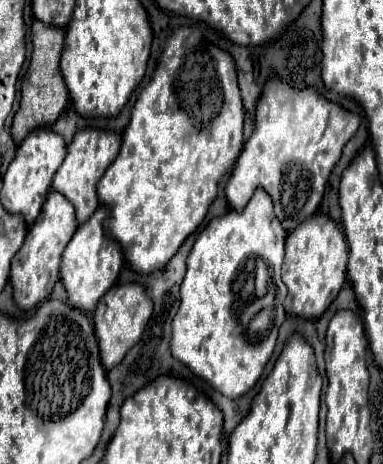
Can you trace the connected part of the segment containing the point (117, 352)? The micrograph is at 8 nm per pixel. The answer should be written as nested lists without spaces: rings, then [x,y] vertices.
[[[122,284],[122,286],[112,286],[104,298],[100,298],[96,312],[94,312],[94,330],[100,342],[100,360],[106,370],[114,368],[116,364],[122,362],[126,352],[142,338],[144,326],[152,316],[152,300],[146,294],[146,286],[142,284]]]

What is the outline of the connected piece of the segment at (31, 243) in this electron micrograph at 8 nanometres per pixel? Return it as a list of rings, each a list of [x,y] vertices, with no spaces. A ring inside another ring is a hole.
[[[52,190],[48,194],[48,200],[44,202],[44,210],[40,212],[40,218],[36,218],[36,222],[30,226],[24,246],[12,258],[10,282],[14,288],[14,302],[18,308],[30,310],[32,306],[48,298],[48,294],[52,292],[52,286],[60,276],[62,252],[72,240],[76,228],[78,228],[78,222],[76,222],[76,212],[72,204],[60,192]]]

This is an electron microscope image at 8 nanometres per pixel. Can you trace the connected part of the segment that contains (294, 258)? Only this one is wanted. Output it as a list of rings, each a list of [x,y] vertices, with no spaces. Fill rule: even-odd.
[[[314,214],[306,218],[294,232],[286,238],[286,258],[282,266],[282,280],[288,286],[288,298],[284,302],[286,312],[316,320],[338,296],[346,280],[346,260],[348,246],[342,230],[326,214]]]

